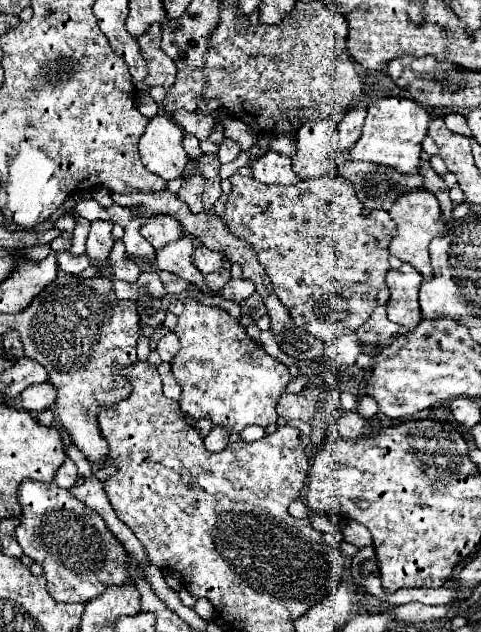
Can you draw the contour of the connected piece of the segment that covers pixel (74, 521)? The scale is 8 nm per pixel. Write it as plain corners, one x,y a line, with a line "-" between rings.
26,479
20,483
18,501
22,505
22,517
16,539
24,555
42,565
48,593
54,601
88,603
110,585
134,585
132,575
126,571
128,555
124,547
120,547
120,541
110,533
104,519
78,501
68,489
56,483

